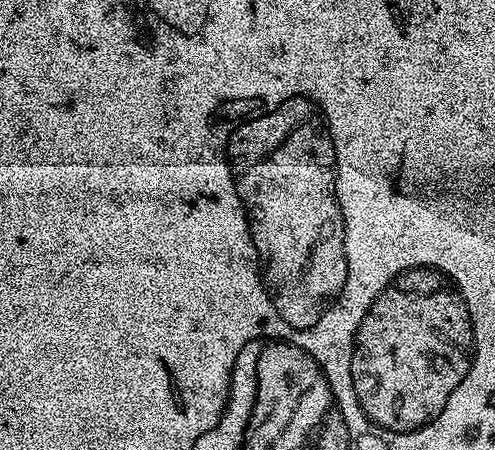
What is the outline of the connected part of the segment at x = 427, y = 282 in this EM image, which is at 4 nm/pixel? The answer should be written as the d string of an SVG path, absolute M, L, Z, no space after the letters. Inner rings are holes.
M408 273L408 277L398 277L385 287L382 295L374 299L370 312L372 317L360 329L360 349L356 349L356 389L376 389L380 385L380 393L372 393L372 417L380 417L384 425L396 425L396 429L416 425L416 421L424 421L424 417L432 417L440 409L440 401L448 397L448 389L468 369L468 345L472 345L472 337L468 337L464 305L460 305L460 297L440 277L432 277L432 273Z

